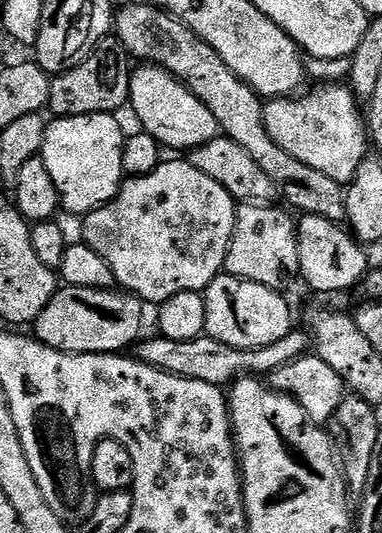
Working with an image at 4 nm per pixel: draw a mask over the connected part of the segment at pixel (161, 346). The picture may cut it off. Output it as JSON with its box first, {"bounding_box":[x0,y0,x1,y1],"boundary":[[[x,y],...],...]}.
{"bounding_box":[135,331,310,387],"boundary":[[[304,331],[290,332],[286,335],[286,339],[278,339],[278,343],[270,343],[270,347],[257,349],[230,347],[226,343],[218,343],[218,339],[207,335],[198,339],[182,339],[181,341],[166,339],[159,335],[147,337],[145,336],[135,346],[135,360],[187,381],[201,381],[221,387],[231,386],[233,381],[238,381],[241,377],[263,378],[267,374],[278,371],[278,367],[286,367],[286,363],[305,356],[310,349],[310,337]]]}

